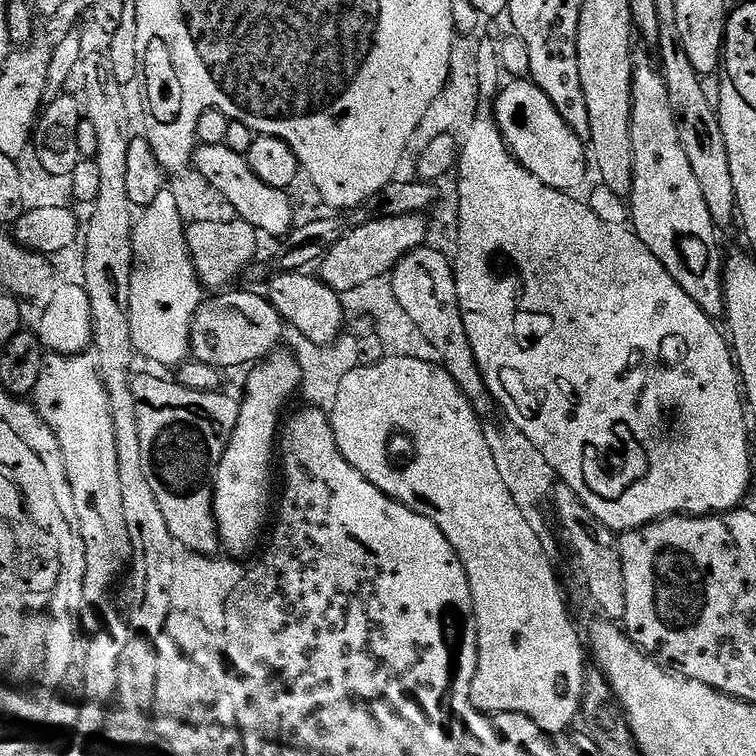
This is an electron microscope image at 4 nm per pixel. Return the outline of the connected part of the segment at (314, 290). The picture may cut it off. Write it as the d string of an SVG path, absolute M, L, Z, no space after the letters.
M303 271L278 272L268 286L267 299L278 310L287 325L295 327L294 330L309 338L310 342L321 347L331 347L341 337L342 326L346 321L346 313L341 295L327 283L315 275L308 276Z

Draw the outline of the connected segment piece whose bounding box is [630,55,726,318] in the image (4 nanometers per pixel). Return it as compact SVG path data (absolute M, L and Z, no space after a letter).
M637 55L632 62L632 149L634 150L634 178L630 197L630 224L636 237L650 250L650 254L654 254L654 258L658 258L658 262L662 262L662 266L666 266L670 278L674 278L674 282L678 282L678 286L682 286L682 290L686 290L686 294L690 294L690 298L694 298L694 302L698 302L698 306L702 306L705 314L713 318L723 317L725 315L724 262L726 256L725 253L720 253L720 240L716 237L718 226L710 218L710 206L706 206L706 194L702 194L702 186L698 184L698 177L694 174L693 167L690 166L686 146L682 146L680 123L674 118L674 110L670 110L670 94L666 90L663 71L656 64L652 65L652 60L648 56Z

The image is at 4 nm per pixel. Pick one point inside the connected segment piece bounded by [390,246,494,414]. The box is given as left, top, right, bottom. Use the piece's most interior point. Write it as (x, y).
(424, 281)

